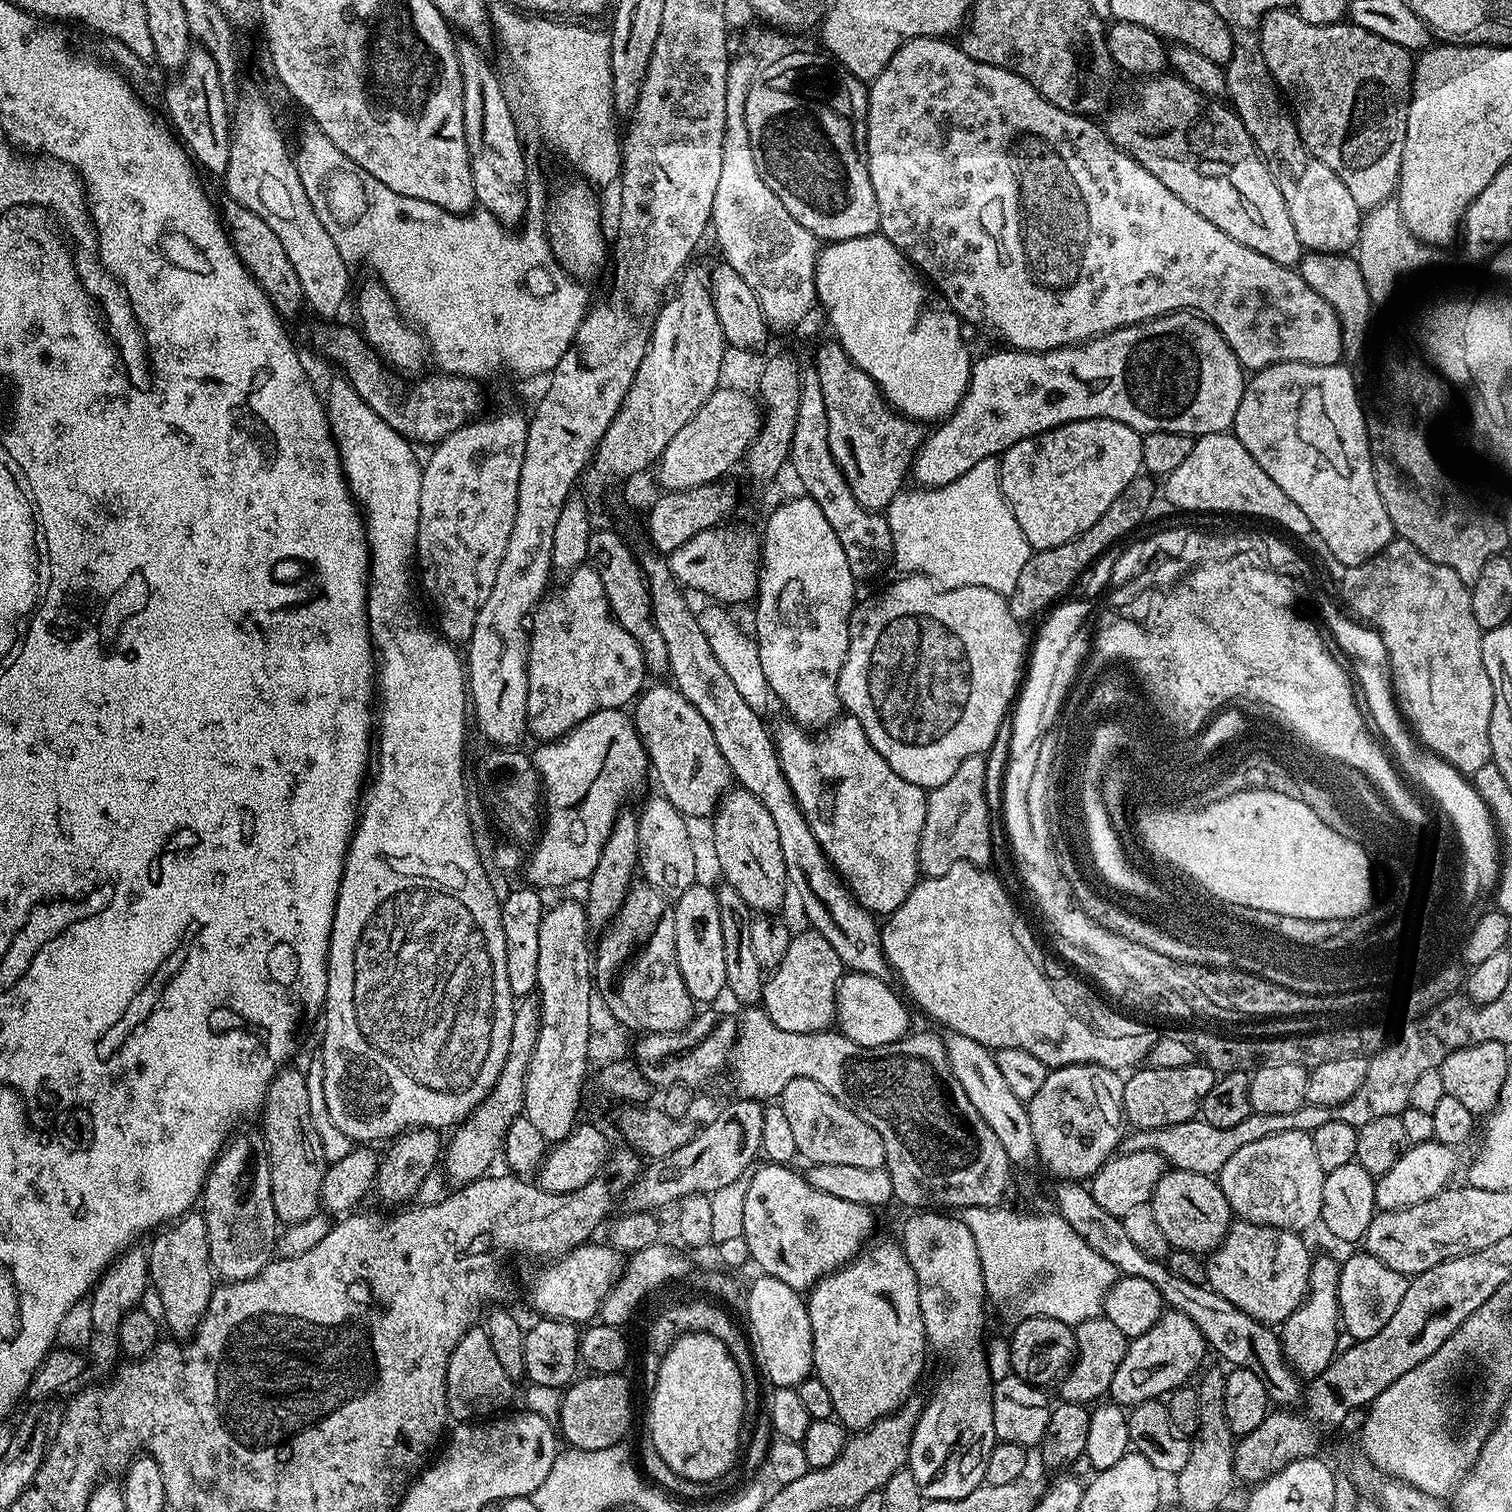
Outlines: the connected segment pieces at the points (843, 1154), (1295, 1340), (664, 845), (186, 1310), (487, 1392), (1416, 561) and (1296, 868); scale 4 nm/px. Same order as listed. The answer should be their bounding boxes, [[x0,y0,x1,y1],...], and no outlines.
[[778,1078,884,1167],[1279,1255,1342,1378],[638,794,696,898],[147,1211,214,1338],[446,1327,514,1422],[1340,538,1494,774],[1138,788,1374,920]]

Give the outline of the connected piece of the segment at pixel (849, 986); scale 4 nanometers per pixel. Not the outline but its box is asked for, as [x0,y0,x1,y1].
[834,971,909,1048]

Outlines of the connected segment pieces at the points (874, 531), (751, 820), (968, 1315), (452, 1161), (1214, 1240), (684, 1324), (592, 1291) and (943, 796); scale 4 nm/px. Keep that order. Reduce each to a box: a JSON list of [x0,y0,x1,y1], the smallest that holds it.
[[790,370,892,582],[711,786,788,914],[902,1210,996,1501],[442,995,540,1186],[1150,1168,1234,1254],[650,1298,762,1425],[528,1243,626,1326],[918,756,992,877]]

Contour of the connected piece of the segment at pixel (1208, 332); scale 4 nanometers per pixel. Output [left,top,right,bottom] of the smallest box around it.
[910,310,1246,488]

